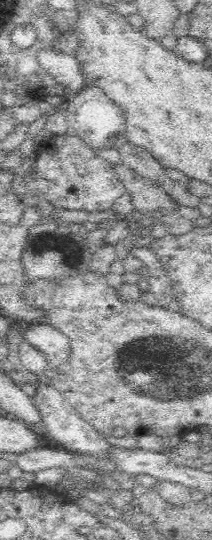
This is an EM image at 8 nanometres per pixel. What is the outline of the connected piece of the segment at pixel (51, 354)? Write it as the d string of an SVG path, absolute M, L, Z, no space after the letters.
M31 323L22 327L23 338L46 355L48 372L65 360L70 351L69 339L47 323Z

